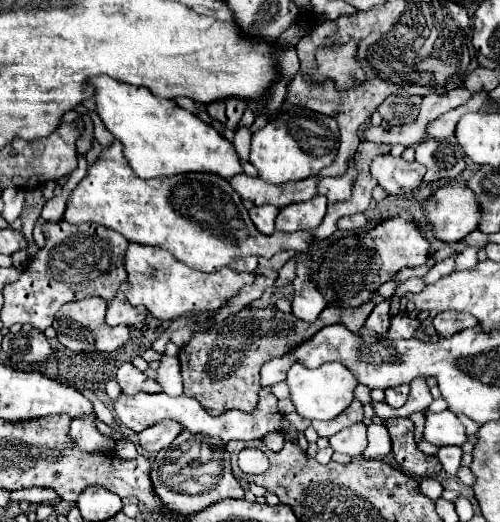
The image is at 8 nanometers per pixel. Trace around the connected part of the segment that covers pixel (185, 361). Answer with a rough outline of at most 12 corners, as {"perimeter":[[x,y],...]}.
{"perimeter":[[374,301],[306,323],[242,309],[180,349],[184,395],[252,411],[260,367],[326,325],[364,327]]}

